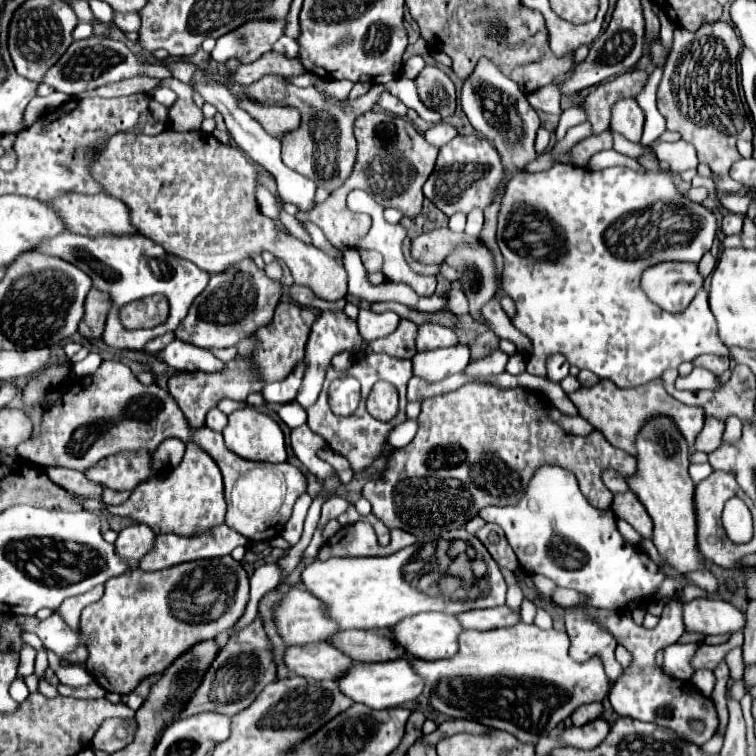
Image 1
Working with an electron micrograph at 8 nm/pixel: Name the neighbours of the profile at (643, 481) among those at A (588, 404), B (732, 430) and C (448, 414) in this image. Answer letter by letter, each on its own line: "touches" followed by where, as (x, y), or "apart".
A: touches (669, 420)
B: apart
C: touches (635, 468)

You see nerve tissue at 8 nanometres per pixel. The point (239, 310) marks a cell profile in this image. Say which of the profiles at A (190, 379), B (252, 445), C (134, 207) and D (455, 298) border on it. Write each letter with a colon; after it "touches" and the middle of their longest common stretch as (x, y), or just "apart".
A: touches (271, 319)
B: apart
C: touches (232, 266)
D: apart

